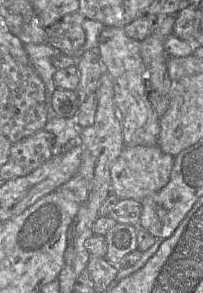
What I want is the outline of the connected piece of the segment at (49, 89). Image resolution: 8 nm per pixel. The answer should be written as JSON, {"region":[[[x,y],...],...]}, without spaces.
{"region":[[[46,43],[24,44],[24,48],[30,59],[31,66],[38,73],[45,85],[45,101],[47,107],[47,118],[53,119],[58,117],[51,106],[51,100],[56,86],[53,80],[56,68],[52,64],[52,57],[63,54],[59,49],[53,47],[52,45]]]}

